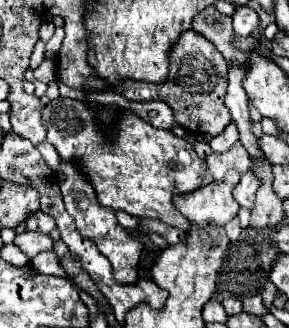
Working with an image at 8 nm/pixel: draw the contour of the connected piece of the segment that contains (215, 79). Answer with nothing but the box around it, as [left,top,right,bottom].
[121,30,231,136]

